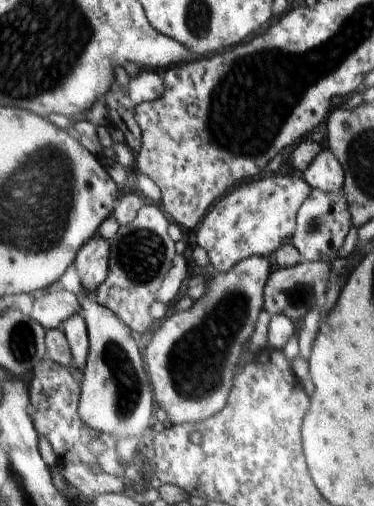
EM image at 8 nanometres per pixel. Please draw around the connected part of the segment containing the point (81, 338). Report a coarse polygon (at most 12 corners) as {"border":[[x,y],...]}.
{"border":[[79,313],[63,321],[72,366],[81,372],[90,349]]}

